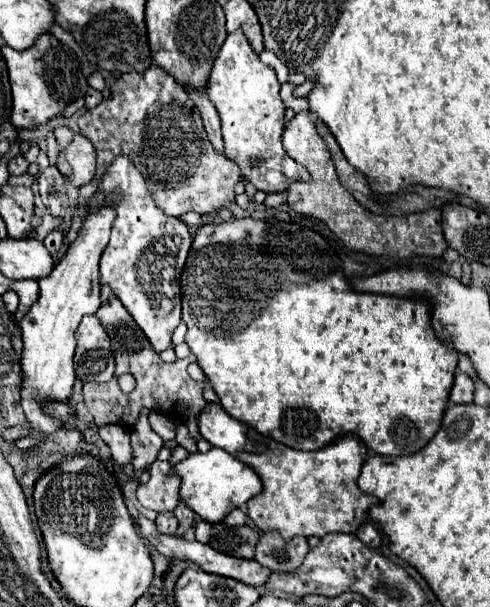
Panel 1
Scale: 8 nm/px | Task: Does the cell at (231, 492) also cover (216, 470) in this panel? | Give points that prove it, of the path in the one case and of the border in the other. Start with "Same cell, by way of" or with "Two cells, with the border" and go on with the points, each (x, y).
Same cell, by way of (219, 482)

